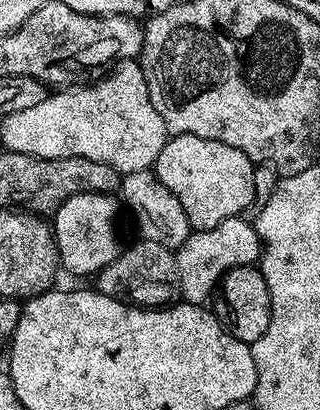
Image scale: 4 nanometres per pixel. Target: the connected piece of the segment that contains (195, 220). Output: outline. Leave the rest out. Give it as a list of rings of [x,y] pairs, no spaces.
[[[170,135],[165,141],[163,150],[159,154],[155,171],[159,182],[179,198],[183,210],[187,213],[189,227],[193,230],[214,228],[232,216],[241,216],[251,206],[251,198],[255,198],[255,178],[253,161],[243,154],[243,150],[235,150],[235,146],[227,146],[223,142],[215,142],[198,136]]]

